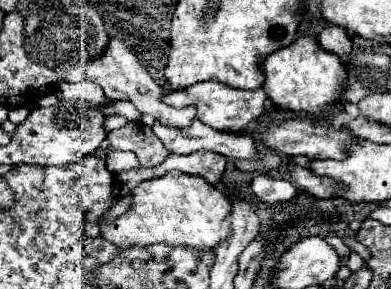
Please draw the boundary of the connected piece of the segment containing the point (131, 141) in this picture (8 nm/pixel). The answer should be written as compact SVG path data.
M127 123L125 127L107 133L107 141L111 149L133 151L143 167L155 167L169 155L163 143L151 133L151 127L143 123Z

